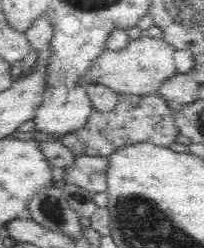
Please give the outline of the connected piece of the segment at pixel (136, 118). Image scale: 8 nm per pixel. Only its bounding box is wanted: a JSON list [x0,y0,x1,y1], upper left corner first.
[60,93,178,157]

